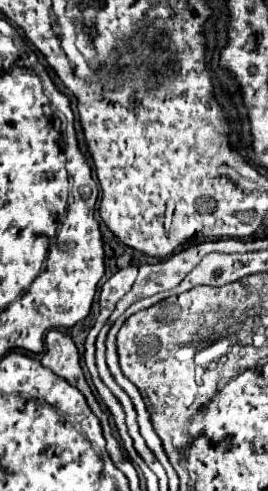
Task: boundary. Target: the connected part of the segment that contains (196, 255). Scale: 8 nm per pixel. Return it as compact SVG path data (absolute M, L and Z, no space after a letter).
M220 238L220 240L212 240L212 242L202 242L202 244L198 244L198 246L190 246L190 248L182 250L182 252L178 252L178 254L172 254L172 256L166 258L166 260L160 260L158 264L142 264L136 282L134 282L134 286L132 286L132 290L116 304L116 310L112 312L112 316L108 318L108 322L112 322L112 318L122 316L122 312L124 312L130 304L146 298L146 296L154 296L154 294L158 294L158 292L176 288L176 286L184 280L184 276L186 276L206 254L210 254L210 252L248 252L248 246L246 246L246 240L234 240L234 238L226 238L226 240L224 240L224 238Z

